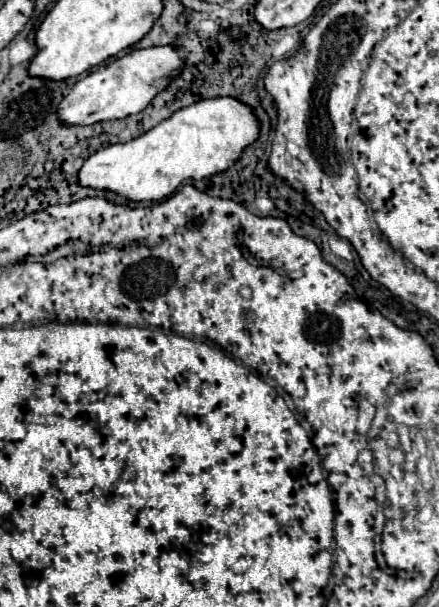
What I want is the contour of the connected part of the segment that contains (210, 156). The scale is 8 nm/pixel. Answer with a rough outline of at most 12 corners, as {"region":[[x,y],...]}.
{"region":[[232,97],[90,155],[78,185],[162,201],[230,169],[260,123]]}

